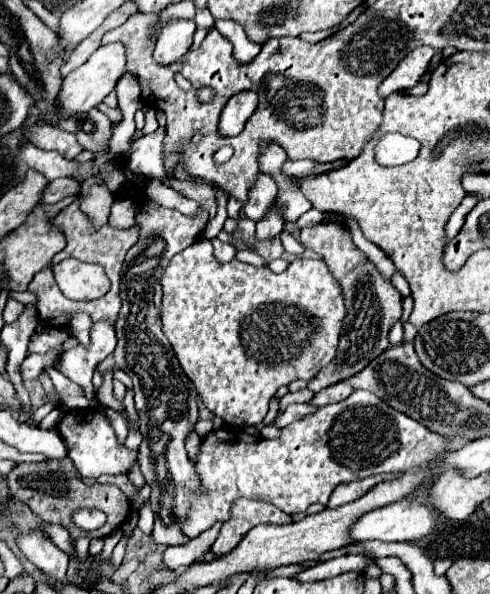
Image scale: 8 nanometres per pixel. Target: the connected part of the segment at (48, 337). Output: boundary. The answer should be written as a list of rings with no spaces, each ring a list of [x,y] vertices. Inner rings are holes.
[[[52,328],[49,333],[34,335],[32,341],[28,345],[27,356],[34,353],[47,353],[62,345],[69,336],[70,334],[68,331],[55,328]]]

